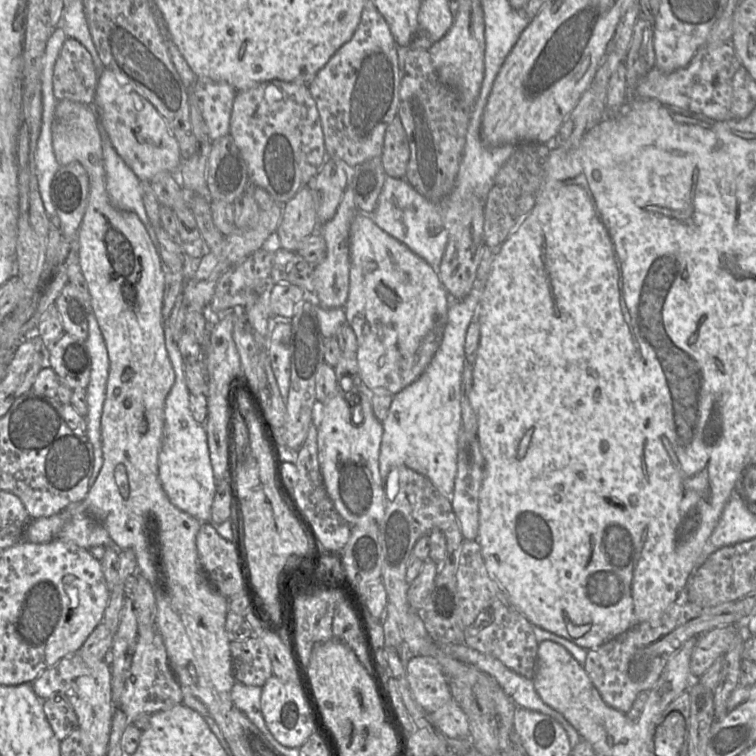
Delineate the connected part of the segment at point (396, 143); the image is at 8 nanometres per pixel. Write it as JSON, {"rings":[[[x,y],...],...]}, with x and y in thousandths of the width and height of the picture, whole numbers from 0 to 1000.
{"rings":[[[525,151],[513,164],[508,179],[504,213],[511,231],[534,235],[541,204],[538,180]]]}

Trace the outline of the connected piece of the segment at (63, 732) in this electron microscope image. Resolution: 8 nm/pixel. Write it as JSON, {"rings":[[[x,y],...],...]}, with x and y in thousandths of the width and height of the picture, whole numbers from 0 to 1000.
{"rings":[[[81,921],[67,922],[57,929],[57,939],[74,976],[87,978],[98,966],[103,966],[103,951],[94,931]]]}

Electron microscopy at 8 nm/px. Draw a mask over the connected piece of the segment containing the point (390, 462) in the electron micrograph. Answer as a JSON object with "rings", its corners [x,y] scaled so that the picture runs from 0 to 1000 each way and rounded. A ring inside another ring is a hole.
{"rings":[[[598,397],[581,460],[558,495],[540,511],[519,522],[517,536],[505,558],[507,574],[501,597],[503,632],[512,638],[520,619],[537,618],[563,630],[587,655],[598,655],[604,626],[606,578],[611,560],[610,512],[614,489],[614,452],[618,435],[628,422],[628,399]]]}

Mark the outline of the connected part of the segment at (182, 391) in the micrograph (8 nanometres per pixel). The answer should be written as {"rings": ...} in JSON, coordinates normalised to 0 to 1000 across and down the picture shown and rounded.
{"rings":[[[218,442],[218,456],[231,492],[231,507],[217,537],[216,589],[209,606],[210,634],[229,668],[266,692],[278,690],[287,640],[278,610],[271,562],[262,560],[253,548],[245,481],[235,455],[229,447],[226,455],[225,442]]]}

